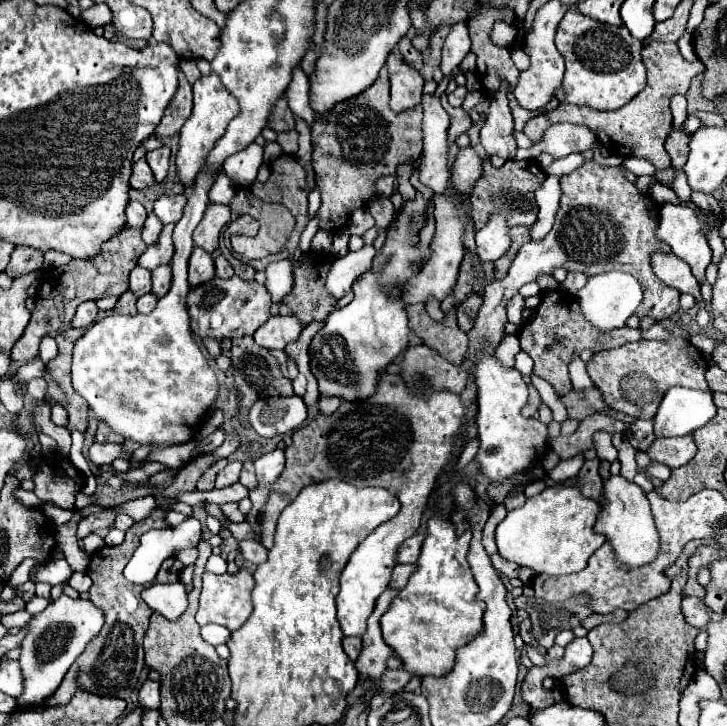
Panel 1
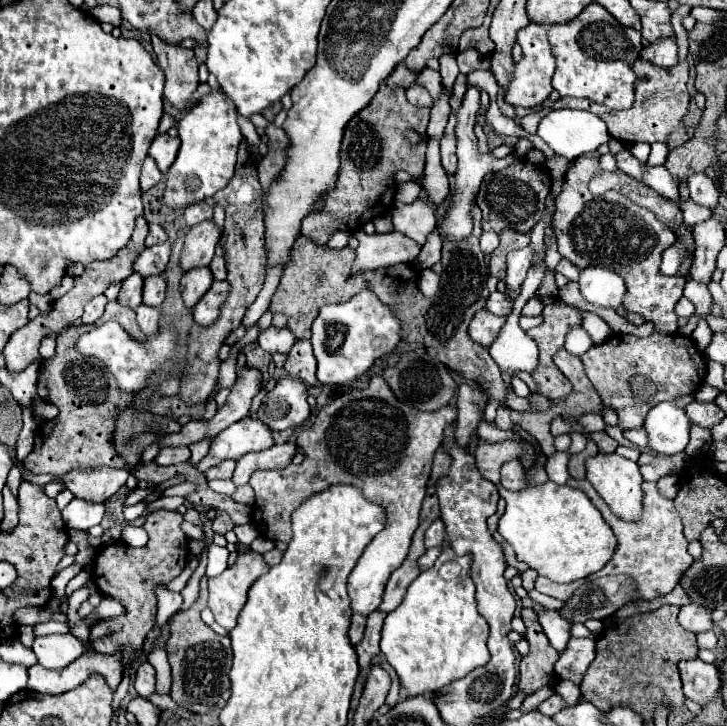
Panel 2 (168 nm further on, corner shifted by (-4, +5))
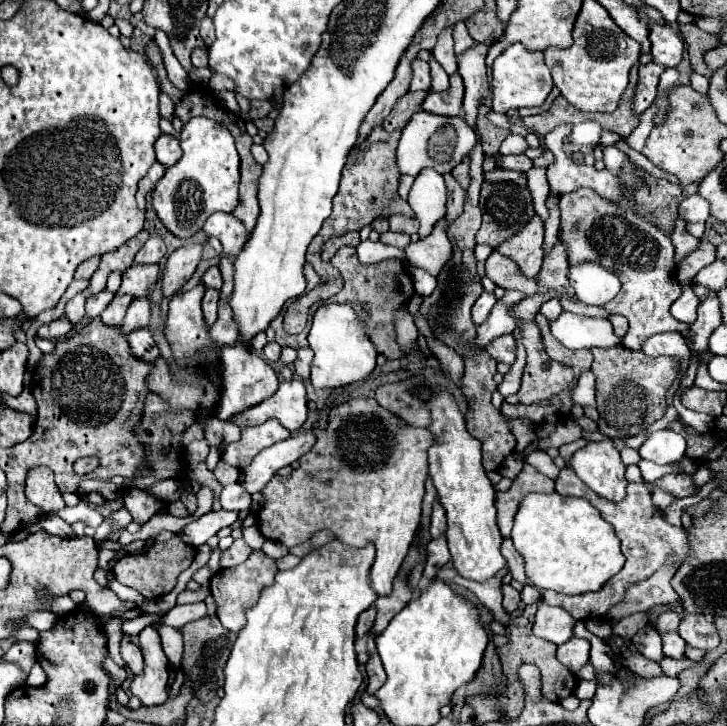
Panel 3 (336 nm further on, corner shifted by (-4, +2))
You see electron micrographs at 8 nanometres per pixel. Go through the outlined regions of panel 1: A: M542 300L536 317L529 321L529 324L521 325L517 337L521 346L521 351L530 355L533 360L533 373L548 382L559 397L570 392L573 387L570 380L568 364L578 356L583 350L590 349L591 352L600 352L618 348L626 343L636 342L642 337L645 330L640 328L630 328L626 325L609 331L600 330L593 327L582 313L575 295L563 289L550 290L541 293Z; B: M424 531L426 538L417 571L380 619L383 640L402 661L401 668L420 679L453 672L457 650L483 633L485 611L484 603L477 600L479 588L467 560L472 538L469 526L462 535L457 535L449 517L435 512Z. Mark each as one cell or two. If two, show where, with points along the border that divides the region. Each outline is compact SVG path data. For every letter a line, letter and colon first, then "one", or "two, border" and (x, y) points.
A: one
B: one

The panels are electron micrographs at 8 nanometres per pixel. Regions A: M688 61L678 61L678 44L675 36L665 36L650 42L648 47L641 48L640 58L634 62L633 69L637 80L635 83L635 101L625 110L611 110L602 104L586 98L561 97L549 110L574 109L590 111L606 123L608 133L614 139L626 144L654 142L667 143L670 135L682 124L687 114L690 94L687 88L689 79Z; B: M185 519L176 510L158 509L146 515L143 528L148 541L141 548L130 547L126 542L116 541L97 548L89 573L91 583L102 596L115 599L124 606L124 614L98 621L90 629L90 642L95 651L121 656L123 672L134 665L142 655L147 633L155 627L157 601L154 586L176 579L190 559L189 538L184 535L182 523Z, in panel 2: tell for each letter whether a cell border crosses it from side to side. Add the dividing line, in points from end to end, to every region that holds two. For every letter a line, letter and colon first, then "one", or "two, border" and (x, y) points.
A: two, border (640, 58), (646, 58), (664, 67), (672, 66), (678, 62)
B: one

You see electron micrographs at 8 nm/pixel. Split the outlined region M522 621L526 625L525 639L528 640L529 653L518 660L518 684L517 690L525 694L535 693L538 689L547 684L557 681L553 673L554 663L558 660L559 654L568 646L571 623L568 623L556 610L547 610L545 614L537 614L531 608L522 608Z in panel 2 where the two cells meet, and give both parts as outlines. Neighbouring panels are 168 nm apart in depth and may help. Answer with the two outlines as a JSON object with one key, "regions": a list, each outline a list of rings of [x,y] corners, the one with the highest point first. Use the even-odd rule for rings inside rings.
{"regions":[[[[522,608],[521,613],[522,621],[526,625],[525,639],[528,640],[530,652],[525,657],[520,656],[518,660],[517,690],[528,695],[557,681],[553,668],[559,653],[544,635],[539,614],[531,608]]],[[[547,610],[545,614],[539,614],[539,622],[548,637],[552,647],[560,654],[568,646],[571,623],[568,623],[556,610]]]]}

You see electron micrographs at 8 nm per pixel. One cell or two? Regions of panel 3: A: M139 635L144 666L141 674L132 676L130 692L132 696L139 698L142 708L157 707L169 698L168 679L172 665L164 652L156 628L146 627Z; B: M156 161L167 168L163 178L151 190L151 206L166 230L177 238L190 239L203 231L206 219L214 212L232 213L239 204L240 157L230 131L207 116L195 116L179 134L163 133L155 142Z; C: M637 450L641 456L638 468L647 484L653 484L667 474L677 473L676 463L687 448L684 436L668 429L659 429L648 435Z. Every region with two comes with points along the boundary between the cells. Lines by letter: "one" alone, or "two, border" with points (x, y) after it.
A: one
B: two, border (178, 134), (182, 154), (167, 169)
C: two, border (641, 459), (647, 459), (659, 465), (666, 463), (675, 464)

